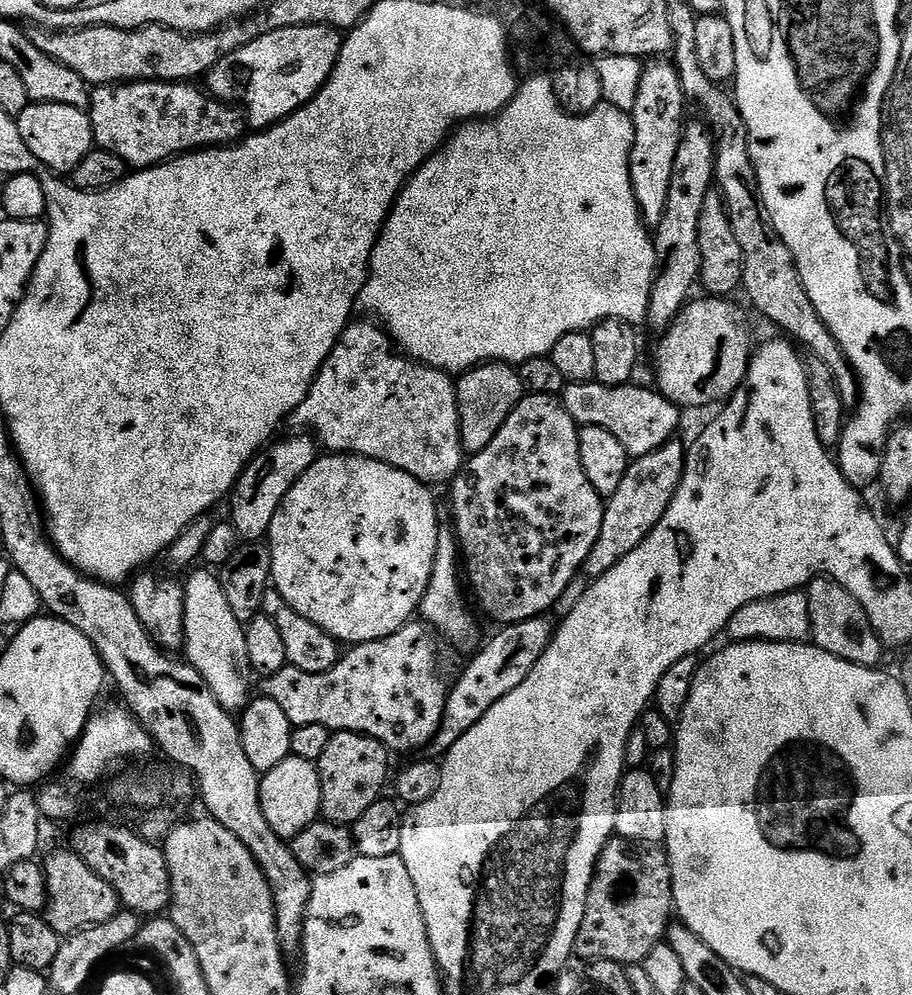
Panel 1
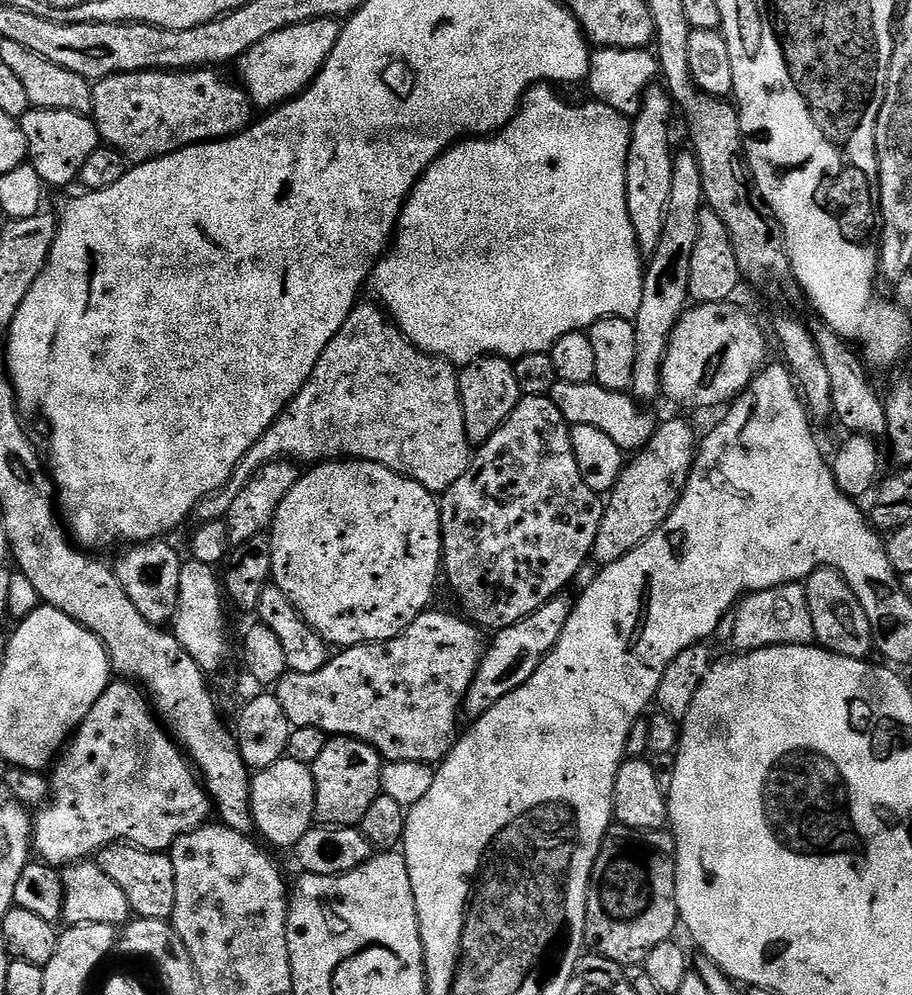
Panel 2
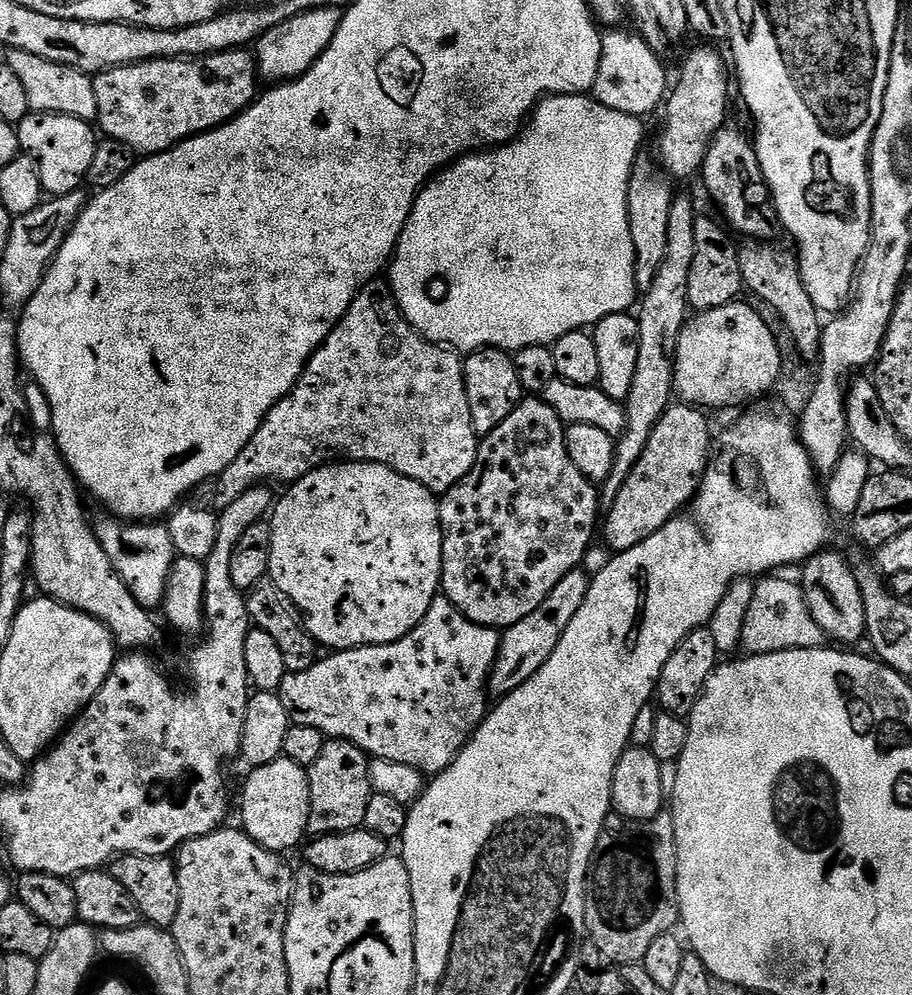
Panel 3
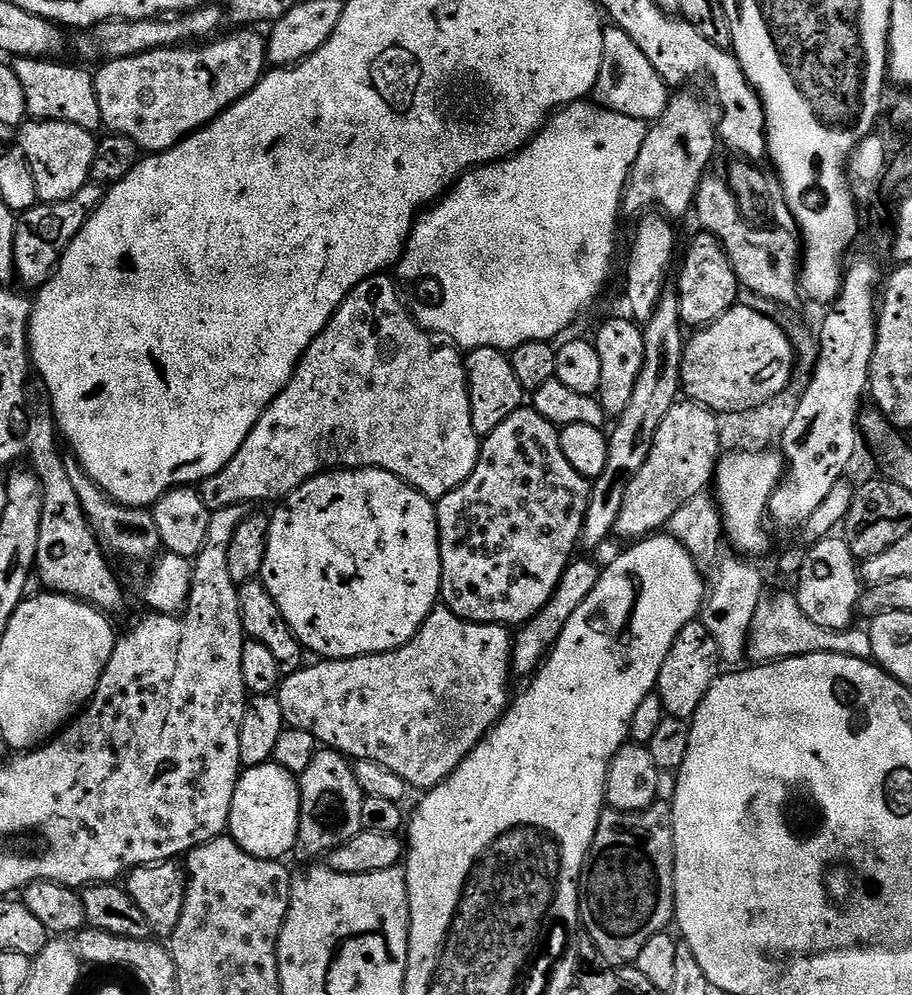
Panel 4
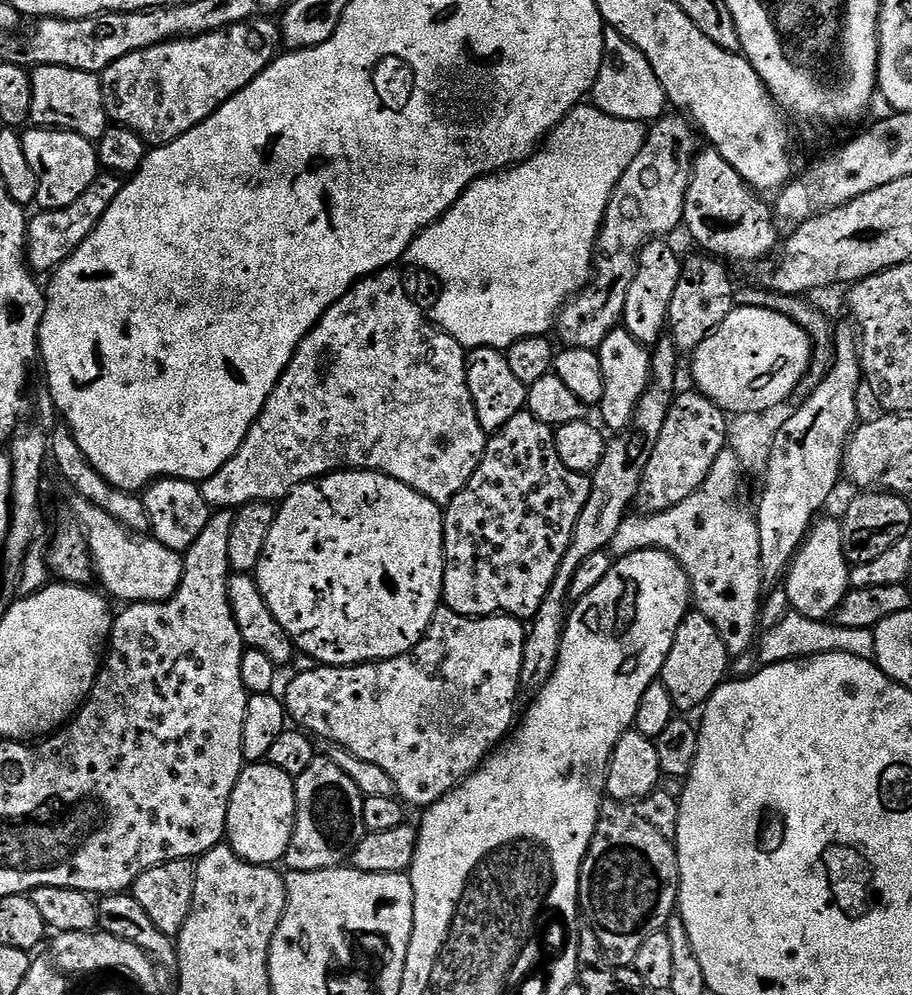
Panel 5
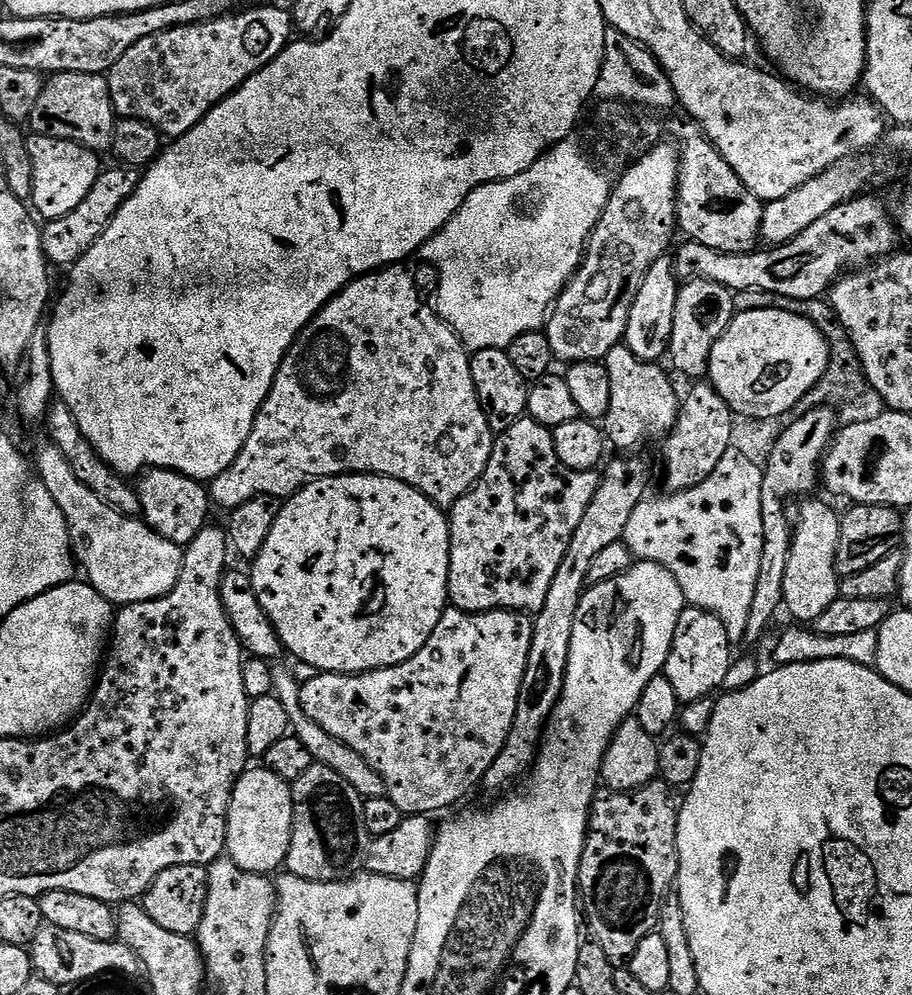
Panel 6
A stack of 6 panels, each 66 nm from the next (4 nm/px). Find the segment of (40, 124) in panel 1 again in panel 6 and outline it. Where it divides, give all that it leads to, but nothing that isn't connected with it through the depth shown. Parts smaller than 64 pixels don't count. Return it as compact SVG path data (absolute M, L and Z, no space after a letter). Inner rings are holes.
M35 134L28 136L28 149L34 166L34 190L30 204L35 215L47 222L66 218L66 214L78 210L78 206L86 202L86 194L90 194L98 182L102 171L101 157L78 142Z

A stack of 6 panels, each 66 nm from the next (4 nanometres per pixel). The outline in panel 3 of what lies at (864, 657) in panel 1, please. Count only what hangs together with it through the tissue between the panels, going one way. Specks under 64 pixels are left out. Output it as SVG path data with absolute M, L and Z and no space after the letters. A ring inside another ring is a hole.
M833 550L818 552L803 565L802 587L806 606L814 622L824 632L829 641L840 646L856 646L865 639L868 623L864 613L864 599L860 593L857 573L852 573L847 562Z

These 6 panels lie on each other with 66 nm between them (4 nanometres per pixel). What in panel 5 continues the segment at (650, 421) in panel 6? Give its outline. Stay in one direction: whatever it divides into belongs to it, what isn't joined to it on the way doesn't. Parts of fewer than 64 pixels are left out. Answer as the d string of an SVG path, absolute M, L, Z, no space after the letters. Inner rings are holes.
M623 326L610 330L610 334L602 338L600 347L595 351L598 362L602 362L602 402L598 406L598 412L604 419L603 427L609 433L619 434L632 421L634 410L652 380L652 353L649 345L638 342L638 338L634 338L634 334L630 334L630 330Z

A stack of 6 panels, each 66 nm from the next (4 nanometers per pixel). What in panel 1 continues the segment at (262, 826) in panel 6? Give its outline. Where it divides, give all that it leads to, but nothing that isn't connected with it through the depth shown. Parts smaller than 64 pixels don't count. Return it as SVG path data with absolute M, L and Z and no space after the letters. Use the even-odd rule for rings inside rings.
M291 755L278 762L274 770L263 773L260 777L260 802L270 830L286 841L302 834L312 824L317 823L322 806L322 782L315 763L306 758Z

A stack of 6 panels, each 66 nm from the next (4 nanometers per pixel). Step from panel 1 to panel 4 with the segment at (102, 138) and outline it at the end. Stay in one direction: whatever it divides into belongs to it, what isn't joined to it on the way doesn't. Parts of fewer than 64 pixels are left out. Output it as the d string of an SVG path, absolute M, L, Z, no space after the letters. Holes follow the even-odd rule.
M236 30L203 46L155 48L153 52L107 61L100 66L104 68L94 72L103 127L130 138L145 153L170 150L254 90L266 71L268 58L265 37L256 32Z

